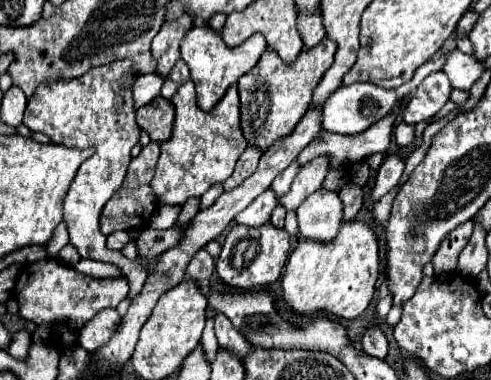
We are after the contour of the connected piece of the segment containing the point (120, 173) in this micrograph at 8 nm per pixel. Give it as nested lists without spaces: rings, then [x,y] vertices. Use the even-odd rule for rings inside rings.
[[[128,60],[92,68],[80,78],[60,80],[48,86],[44,84],[28,100],[24,124],[34,132],[46,134],[48,138],[52,138],[54,144],[62,144],[68,148],[96,148],[96,152],[90,156],[90,164],[83,163],[80,166],[64,198],[64,222],[68,224],[70,244],[78,248],[82,258],[112,262],[120,266],[130,282],[130,292],[138,294],[138,290],[144,286],[148,278],[148,272],[136,266],[136,262],[128,260],[122,252],[106,248],[106,236],[98,228],[100,210],[110,200],[110,196],[120,188],[126,176],[128,162],[132,158],[130,152],[140,138],[138,124],[134,118],[132,84],[134,74],[130,70]]]

